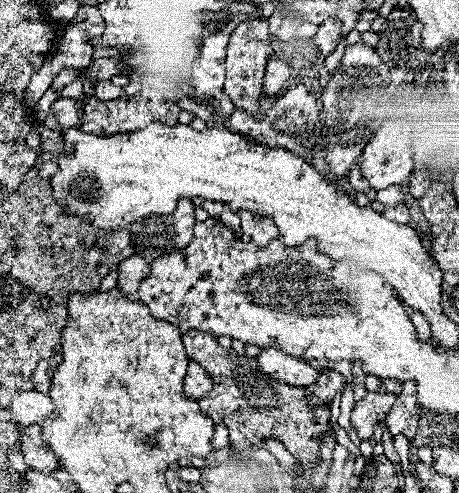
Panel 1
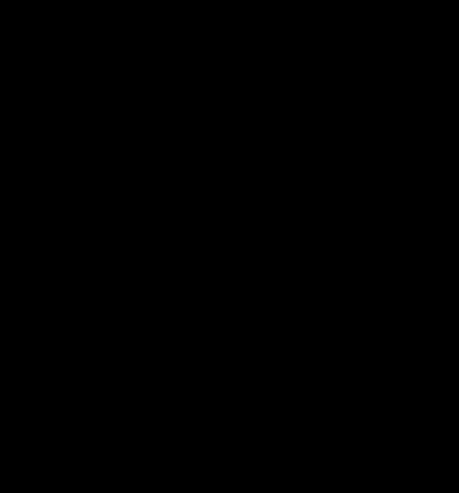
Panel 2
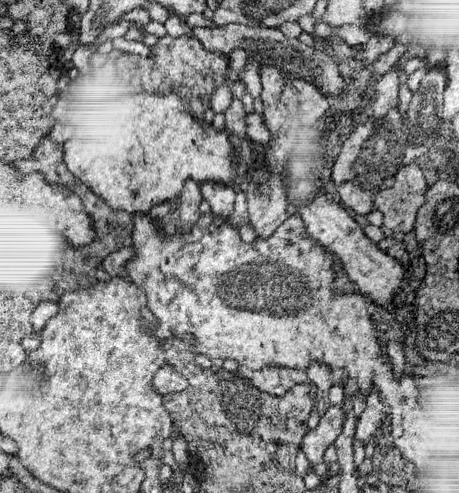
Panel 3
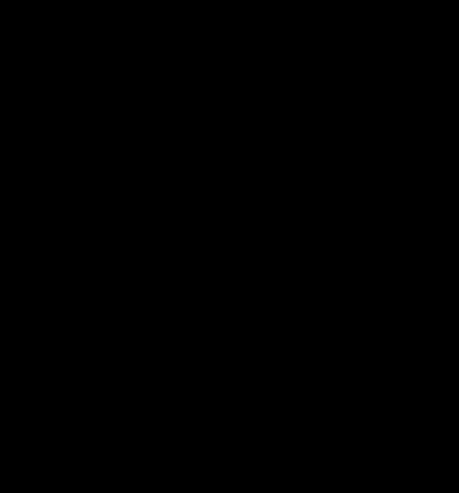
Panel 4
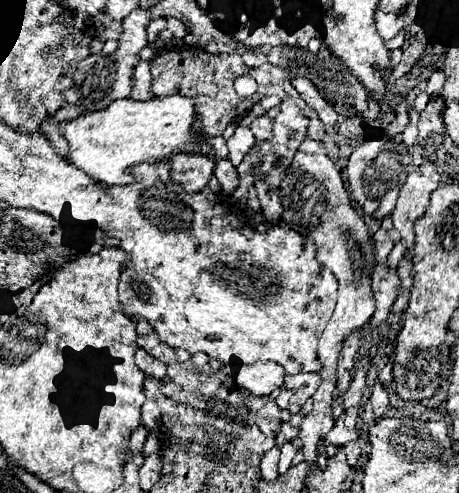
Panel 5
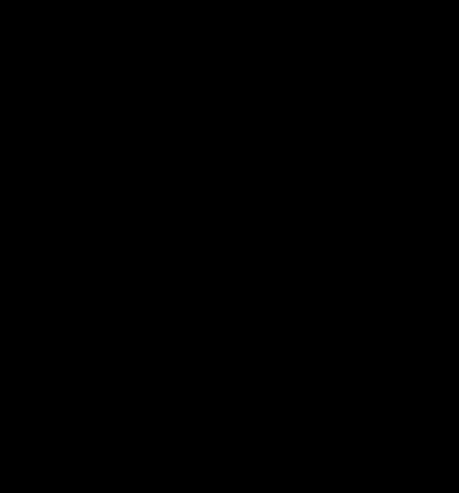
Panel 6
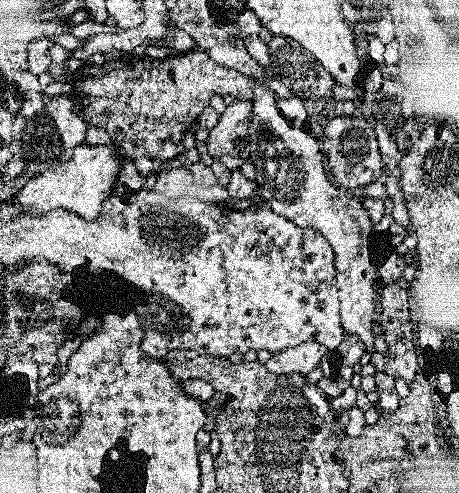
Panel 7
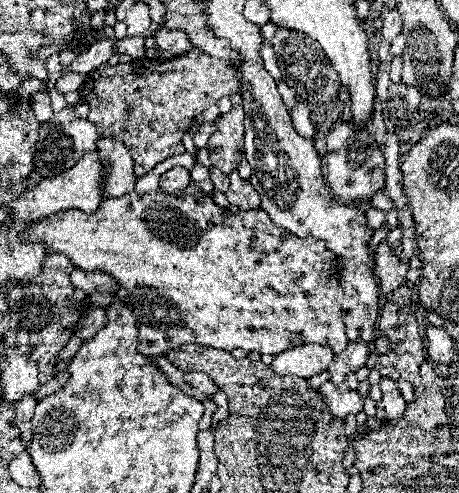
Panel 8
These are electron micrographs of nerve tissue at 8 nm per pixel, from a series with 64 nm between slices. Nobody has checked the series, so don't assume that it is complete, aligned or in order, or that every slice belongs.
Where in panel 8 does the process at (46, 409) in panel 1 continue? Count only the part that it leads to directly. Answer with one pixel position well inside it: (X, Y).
(19, 377)

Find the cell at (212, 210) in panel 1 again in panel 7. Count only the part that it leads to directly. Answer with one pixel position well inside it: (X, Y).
(203, 175)

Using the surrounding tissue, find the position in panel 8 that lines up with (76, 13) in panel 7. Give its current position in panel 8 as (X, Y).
(88, 22)

